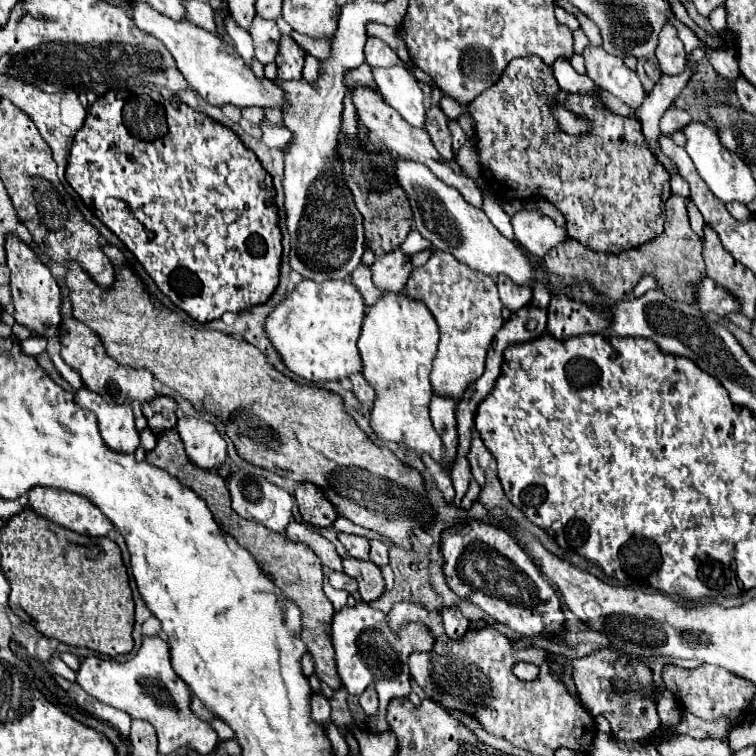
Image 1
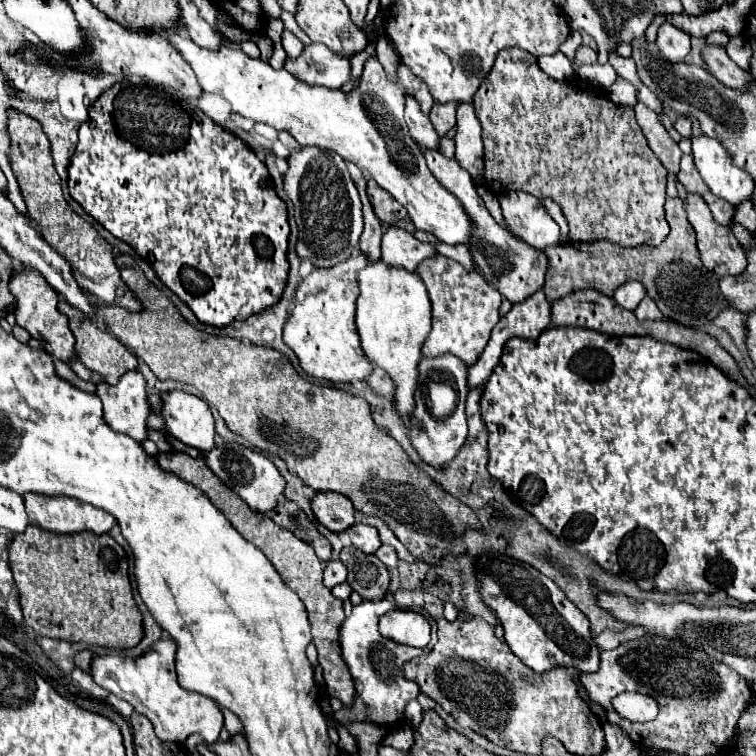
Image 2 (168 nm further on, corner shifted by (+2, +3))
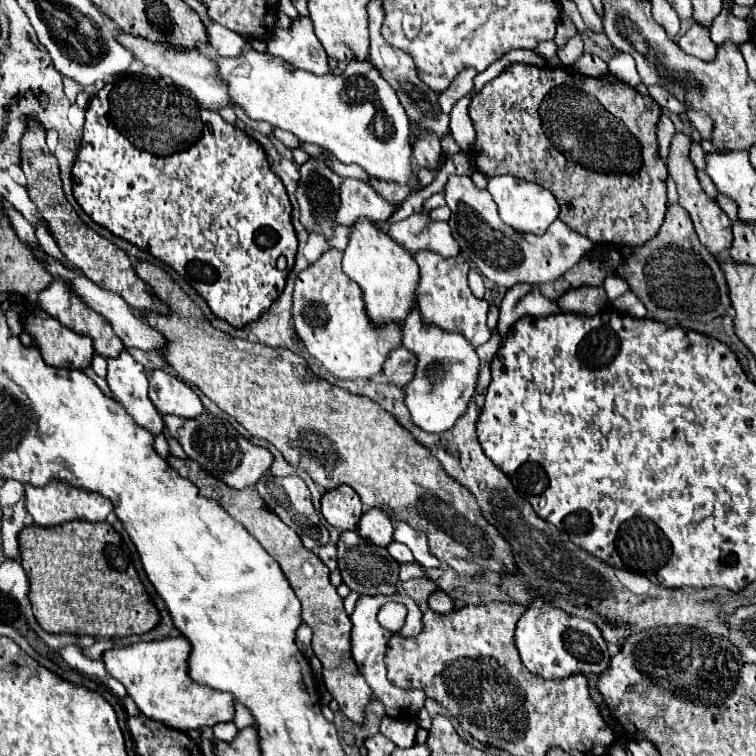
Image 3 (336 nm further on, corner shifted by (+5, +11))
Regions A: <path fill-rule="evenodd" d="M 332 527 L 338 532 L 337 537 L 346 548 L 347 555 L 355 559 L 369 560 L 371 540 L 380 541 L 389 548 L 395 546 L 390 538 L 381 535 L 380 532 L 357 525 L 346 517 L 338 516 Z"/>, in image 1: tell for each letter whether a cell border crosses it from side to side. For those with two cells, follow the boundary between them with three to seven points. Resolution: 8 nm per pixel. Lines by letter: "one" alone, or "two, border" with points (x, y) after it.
A: two, border (338, 532), (359, 534), (370, 540)

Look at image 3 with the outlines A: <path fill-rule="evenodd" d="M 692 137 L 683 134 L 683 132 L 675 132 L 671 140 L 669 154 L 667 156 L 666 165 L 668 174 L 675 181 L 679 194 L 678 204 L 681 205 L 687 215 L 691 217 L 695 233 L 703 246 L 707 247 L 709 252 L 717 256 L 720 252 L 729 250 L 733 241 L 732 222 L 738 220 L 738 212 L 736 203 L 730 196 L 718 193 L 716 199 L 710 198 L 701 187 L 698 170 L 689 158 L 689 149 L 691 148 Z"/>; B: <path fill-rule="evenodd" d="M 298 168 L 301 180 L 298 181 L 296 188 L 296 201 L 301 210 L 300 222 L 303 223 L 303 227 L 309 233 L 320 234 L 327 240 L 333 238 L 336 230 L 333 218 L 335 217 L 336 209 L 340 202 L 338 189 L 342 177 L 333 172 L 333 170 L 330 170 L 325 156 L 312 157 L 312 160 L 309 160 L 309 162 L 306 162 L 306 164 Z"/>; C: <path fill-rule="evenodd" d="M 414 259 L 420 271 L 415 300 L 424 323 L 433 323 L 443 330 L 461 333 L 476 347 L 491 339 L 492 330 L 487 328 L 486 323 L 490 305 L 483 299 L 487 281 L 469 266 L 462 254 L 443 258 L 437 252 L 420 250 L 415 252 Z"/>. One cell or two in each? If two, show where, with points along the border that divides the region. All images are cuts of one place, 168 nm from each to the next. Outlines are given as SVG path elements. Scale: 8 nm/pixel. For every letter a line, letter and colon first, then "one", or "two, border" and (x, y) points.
A: two, border (716, 199), (722, 211), (732, 221)
B: one
C: two, border (471, 268), (466, 275), (468, 288), (477, 298), (482, 299)

